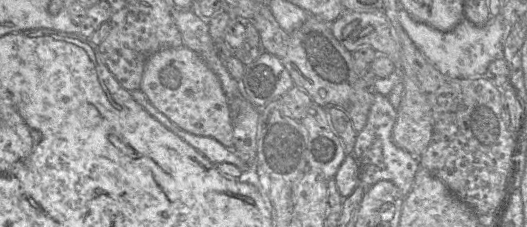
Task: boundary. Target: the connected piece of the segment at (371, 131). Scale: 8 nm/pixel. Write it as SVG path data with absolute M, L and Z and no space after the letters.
M374 92L367 122L364 128L357 133L352 156L357 162L359 169L359 184L365 189L378 181L391 181L406 197L411 191L414 177L420 167L419 159L414 158L405 150L397 147L392 141L392 129L397 117L396 109L393 108L387 96Z

